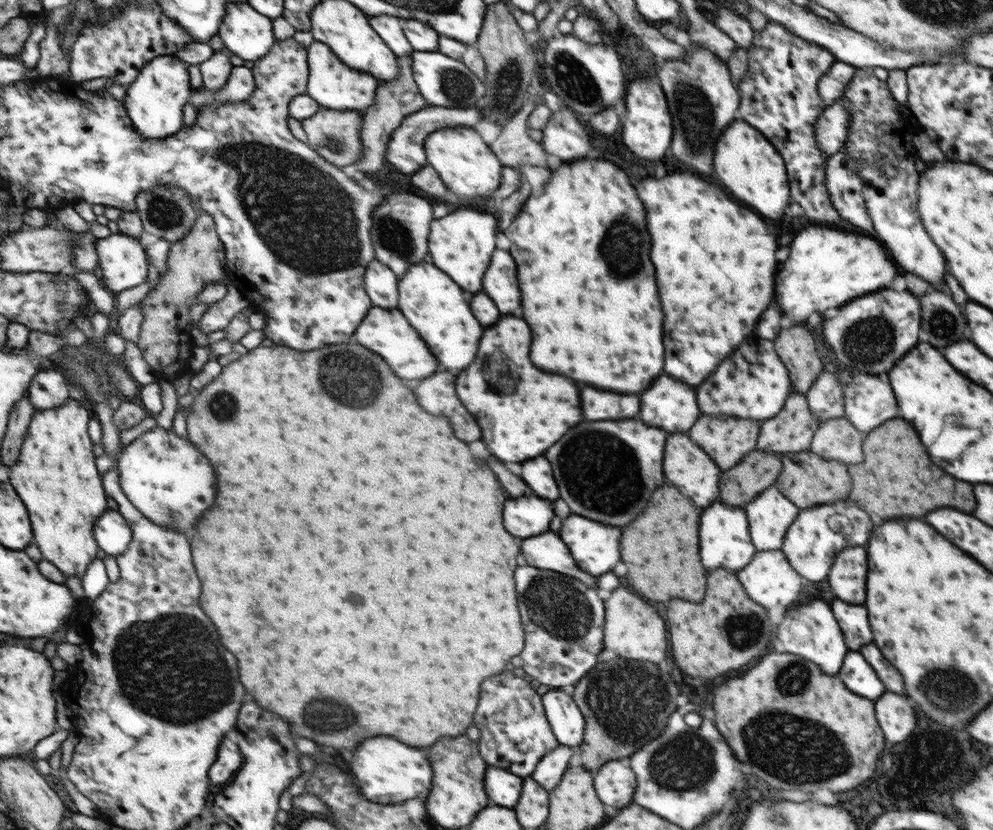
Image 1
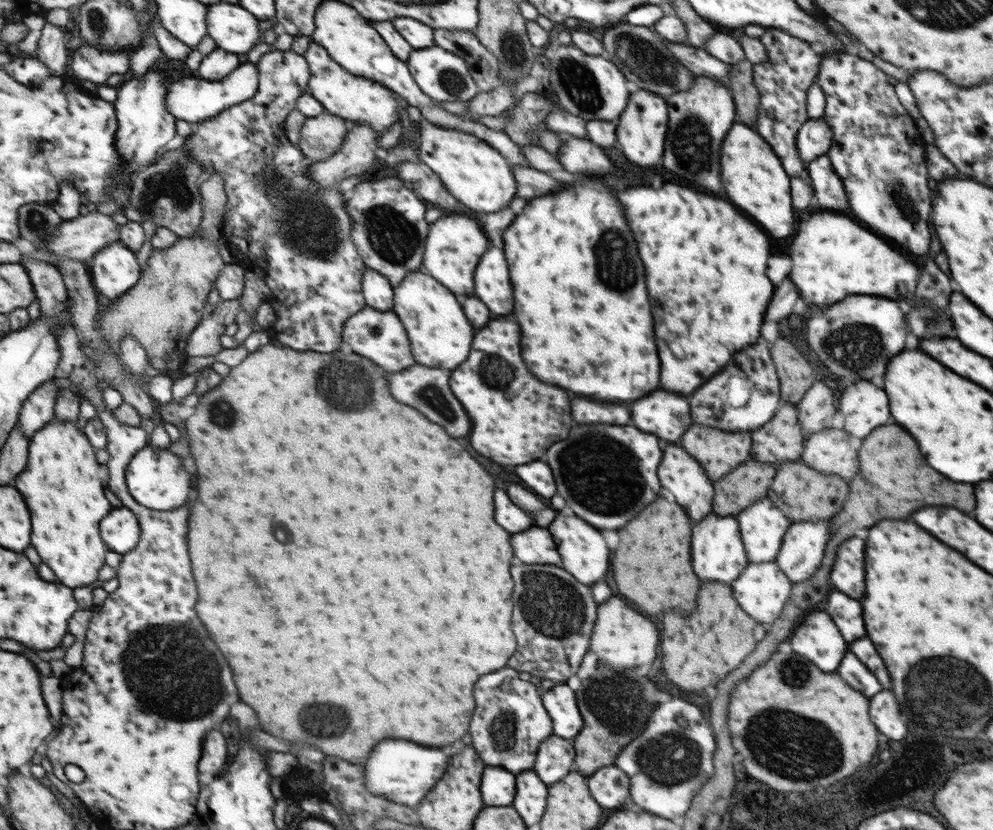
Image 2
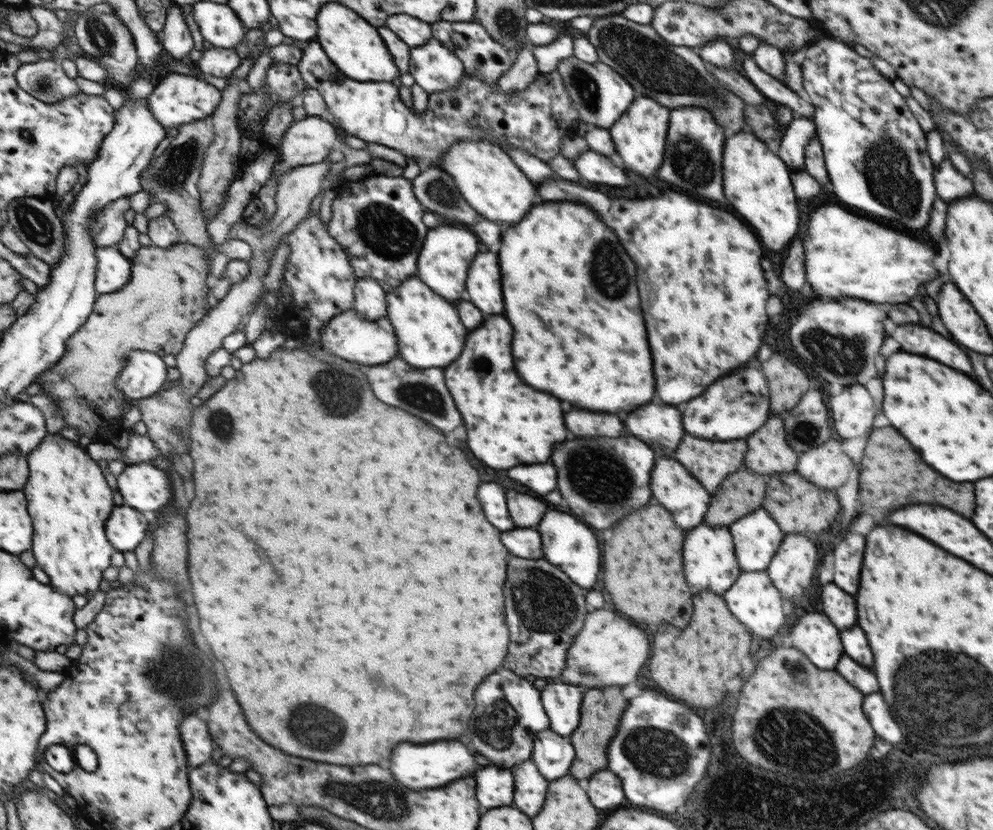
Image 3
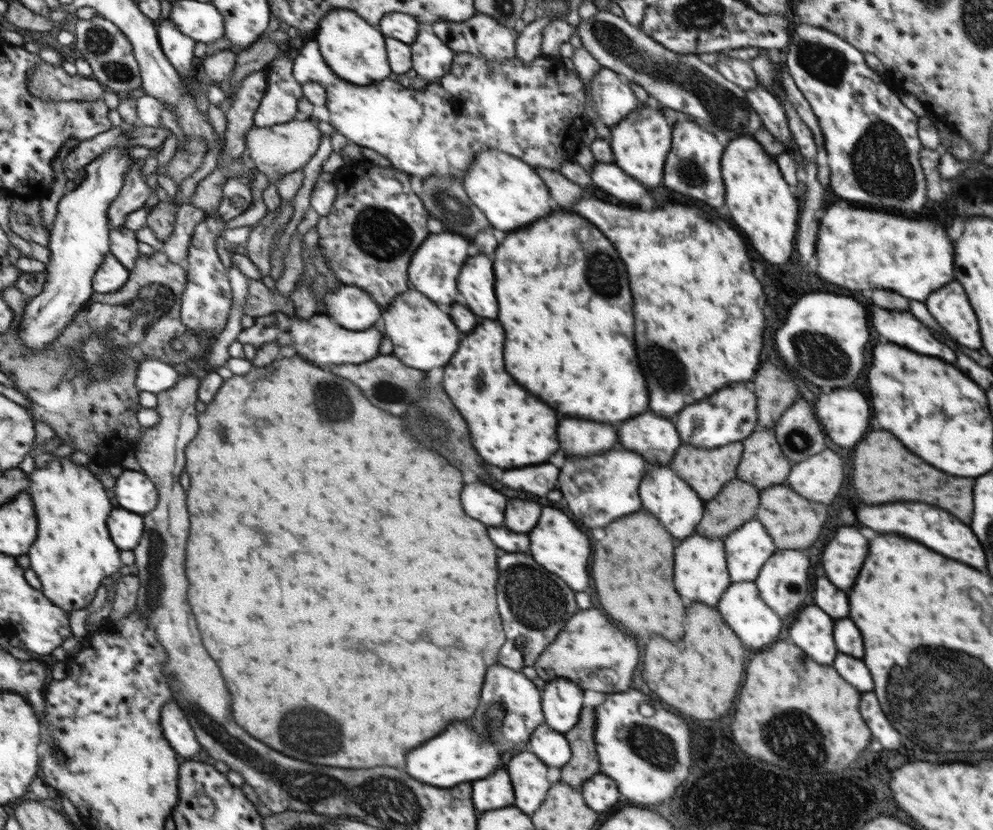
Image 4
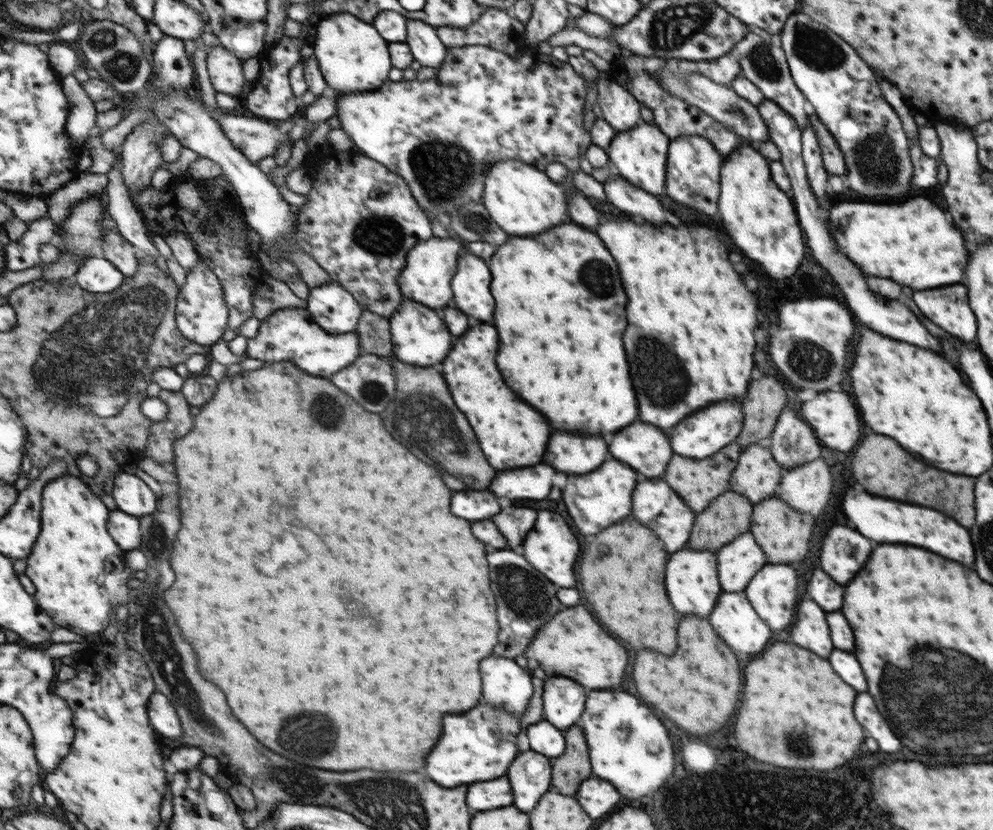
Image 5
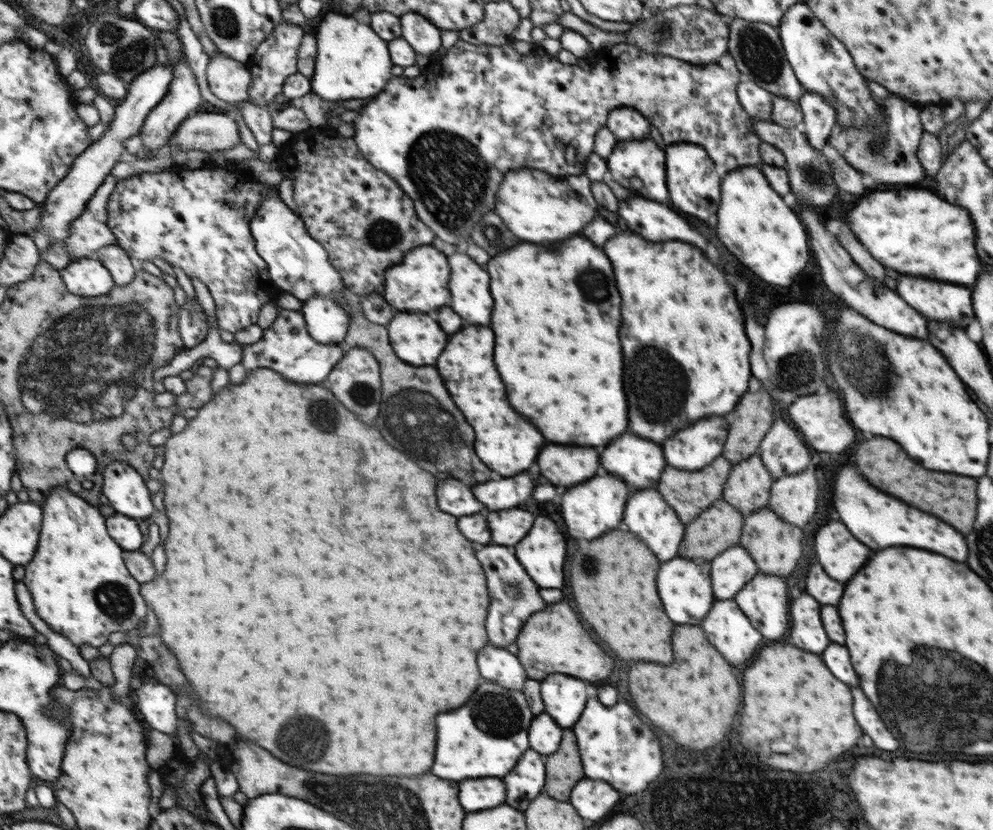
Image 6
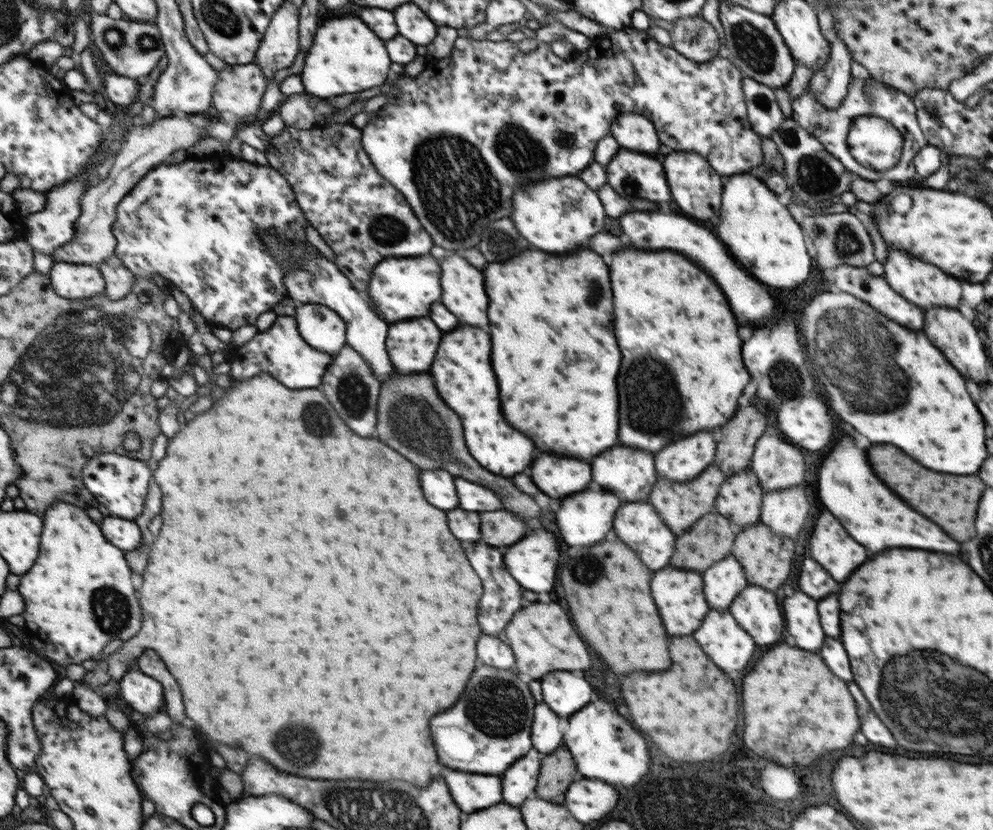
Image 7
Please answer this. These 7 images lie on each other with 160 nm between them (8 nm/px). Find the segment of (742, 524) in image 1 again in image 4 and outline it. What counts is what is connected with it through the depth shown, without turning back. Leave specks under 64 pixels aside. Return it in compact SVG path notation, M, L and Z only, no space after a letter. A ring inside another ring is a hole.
M695 533L675 546L675 590L687 600L715 607L721 594L729 586L729 573L725 562L722 539L704 537Z

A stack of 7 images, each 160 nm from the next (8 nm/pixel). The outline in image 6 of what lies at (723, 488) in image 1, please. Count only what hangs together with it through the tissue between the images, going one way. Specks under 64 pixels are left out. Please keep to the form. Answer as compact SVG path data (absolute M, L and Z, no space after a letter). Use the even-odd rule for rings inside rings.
M718 499L717 502L711 503L710 507L706 508L697 518L689 522L686 527L686 536L684 536L680 547L679 557L709 562L726 548L741 542L743 526L744 520L741 513L726 500Z

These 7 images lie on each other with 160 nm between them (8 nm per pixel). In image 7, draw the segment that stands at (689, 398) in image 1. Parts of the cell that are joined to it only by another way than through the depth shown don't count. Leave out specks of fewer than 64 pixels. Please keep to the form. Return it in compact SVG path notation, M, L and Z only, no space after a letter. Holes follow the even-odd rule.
M615 446L611 452L603 452L603 456L595 456L595 484L599 484L602 489L618 496L624 503L647 501L650 490L657 482L655 480L655 468L653 468L653 456L643 450L627 448L627 446Z

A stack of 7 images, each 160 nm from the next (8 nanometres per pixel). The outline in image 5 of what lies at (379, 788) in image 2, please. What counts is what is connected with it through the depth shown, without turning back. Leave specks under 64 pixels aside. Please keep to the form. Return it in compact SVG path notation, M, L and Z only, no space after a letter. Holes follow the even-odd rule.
M480 700L481 704L478 703L471 712L451 714L447 720L443 720L443 740L439 740L439 744L435 744L435 752L427 756L423 770L427 776L431 776L431 780L435 780L435 784L443 784L443 788L499 778L507 772L509 762L517 754L515 734L521 730L517 722L519 716Z

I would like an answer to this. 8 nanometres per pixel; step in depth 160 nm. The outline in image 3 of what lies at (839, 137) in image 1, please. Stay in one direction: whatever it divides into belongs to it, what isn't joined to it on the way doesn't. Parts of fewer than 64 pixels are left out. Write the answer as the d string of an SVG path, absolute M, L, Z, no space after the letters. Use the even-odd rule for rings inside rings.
M808 117L791 119L779 141L778 155L792 170L800 170L804 165L804 152L810 140L816 136L815 125Z

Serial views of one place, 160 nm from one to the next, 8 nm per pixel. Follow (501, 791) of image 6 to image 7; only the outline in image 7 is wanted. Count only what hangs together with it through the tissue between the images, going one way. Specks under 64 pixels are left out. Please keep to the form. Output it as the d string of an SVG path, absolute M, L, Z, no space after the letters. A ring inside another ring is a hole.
M441 768L441 776L447 780L447 784L451 784L451 792L455 792L455 804L459 804L463 812L475 812L501 800L502 788L497 776L463 774L449 768Z

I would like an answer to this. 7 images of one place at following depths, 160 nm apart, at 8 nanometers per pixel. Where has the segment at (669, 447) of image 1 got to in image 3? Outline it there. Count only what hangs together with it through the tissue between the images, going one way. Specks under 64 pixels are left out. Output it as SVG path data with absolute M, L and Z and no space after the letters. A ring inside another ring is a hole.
M673 456L660 457L655 463L651 472L650 488L657 504L661 504L663 508L671 508L671 512L675 512L679 528L695 528L697 524L701 524L703 516L706 516L707 504L710 504L707 488Z

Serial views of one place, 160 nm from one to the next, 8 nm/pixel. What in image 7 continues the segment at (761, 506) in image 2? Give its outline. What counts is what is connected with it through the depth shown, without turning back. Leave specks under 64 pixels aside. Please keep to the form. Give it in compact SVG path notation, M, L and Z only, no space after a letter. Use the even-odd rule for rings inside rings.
M731 554L711 564L702 574L702 580L707 580L707 600L711 600L711 609L727 609L738 592L748 585L742 565Z

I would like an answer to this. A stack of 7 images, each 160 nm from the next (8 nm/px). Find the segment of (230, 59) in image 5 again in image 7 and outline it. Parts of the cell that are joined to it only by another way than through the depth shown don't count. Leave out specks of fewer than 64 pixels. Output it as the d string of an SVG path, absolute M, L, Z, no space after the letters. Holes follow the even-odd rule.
M255 62L229 65L220 71L214 86L213 106L219 112L230 112L241 120L253 120L261 112L269 80Z

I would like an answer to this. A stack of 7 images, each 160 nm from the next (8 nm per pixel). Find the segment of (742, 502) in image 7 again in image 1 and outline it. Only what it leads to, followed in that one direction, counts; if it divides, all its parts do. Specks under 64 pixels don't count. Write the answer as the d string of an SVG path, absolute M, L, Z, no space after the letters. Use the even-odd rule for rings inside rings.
M792 392L789 398L786 399L785 406L782 410L773 419L763 421L763 428L761 428L763 430L763 436L759 436L759 442L757 442L759 448L756 449L775 454L807 451L811 447L814 433L818 430L820 423L818 418L808 408L805 394Z

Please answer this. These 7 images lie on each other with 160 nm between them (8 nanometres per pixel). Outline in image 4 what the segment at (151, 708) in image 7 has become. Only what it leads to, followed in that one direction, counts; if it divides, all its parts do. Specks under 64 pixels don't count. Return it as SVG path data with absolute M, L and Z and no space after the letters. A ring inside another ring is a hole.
M175 700L162 711L162 727L167 730L167 740L181 756L197 756L201 752L198 734L189 722L187 712Z

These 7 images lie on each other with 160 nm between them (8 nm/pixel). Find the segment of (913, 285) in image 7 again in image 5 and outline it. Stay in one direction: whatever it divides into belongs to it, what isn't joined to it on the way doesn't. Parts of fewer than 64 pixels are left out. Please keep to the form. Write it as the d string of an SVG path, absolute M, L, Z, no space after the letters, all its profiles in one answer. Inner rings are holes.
M955 284L947 288L933 288L927 292L913 292L911 298L919 308L919 312L945 332L957 336L963 342L969 342L976 337L977 318L967 306L967 296L963 286Z

